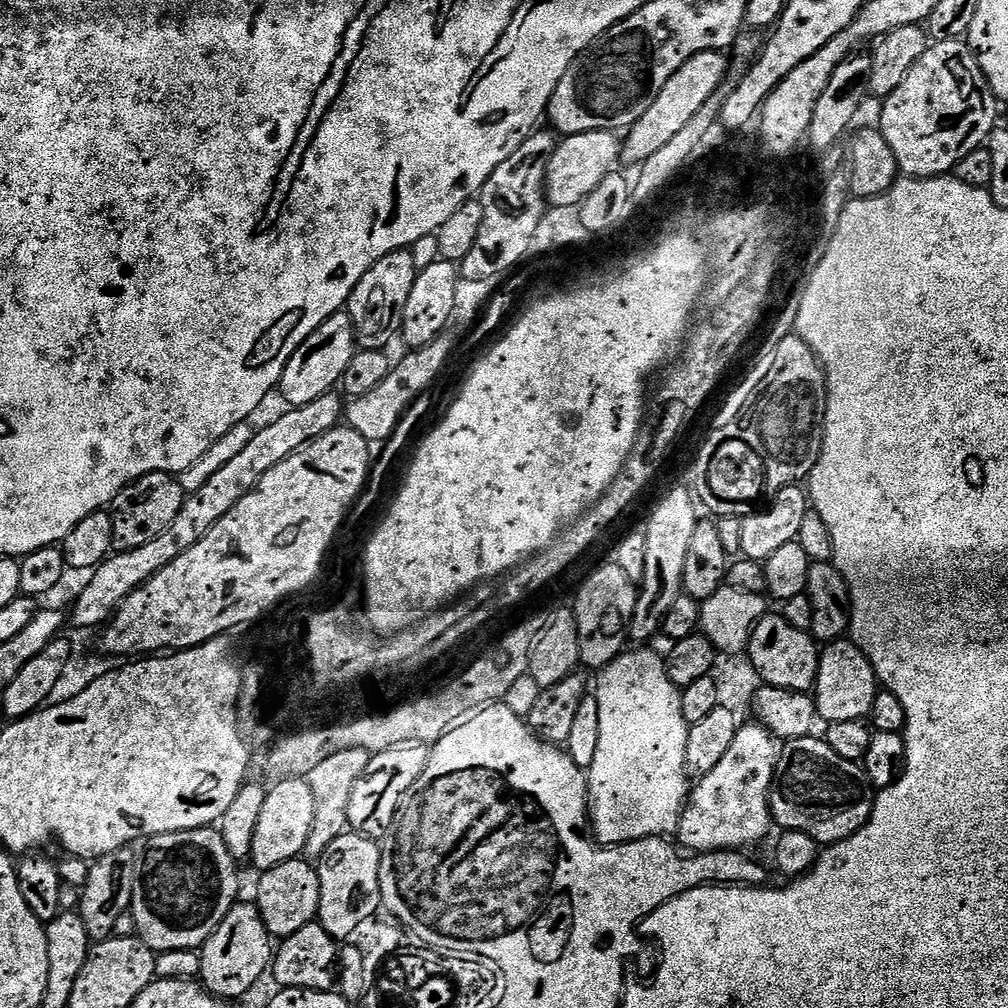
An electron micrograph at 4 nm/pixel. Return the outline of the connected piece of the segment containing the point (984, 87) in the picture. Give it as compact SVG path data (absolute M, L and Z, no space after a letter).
M960 38L937 40L926 50L926 54L922 54L922 58L918 58L910 74L902 78L902 86L883 97L884 109L879 130L893 150L899 171L905 177L943 176L951 173L957 162L970 154L970 150L981 147L988 135L998 127L996 103L998 97L980 69L971 44Z

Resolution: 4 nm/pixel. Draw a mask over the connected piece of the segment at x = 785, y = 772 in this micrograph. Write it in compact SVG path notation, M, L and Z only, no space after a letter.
M813 734L783 741L768 804L772 808L773 821L781 829L797 828L810 834L810 838L814 838L822 846L827 846L850 838L855 832L862 830L862 826L868 824L876 805L877 789L872 787L863 763L842 758L842 754L834 754L827 739L820 737L819 740L818 736Z

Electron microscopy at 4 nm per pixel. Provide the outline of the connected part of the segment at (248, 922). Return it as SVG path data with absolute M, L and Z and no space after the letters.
M237 902L230 914L222 918L218 930L199 949L201 984L221 1001L244 996L269 971L274 959L274 938L266 930L255 903Z

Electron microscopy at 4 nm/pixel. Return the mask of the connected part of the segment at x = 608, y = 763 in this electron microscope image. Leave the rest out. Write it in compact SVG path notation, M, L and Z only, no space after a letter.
M648 646L637 648L640 648L637 652L621 652L617 660L599 669L600 681L594 684L599 719L598 754L594 754L594 762L586 769L588 806L591 831L605 846L629 844L651 836L664 838L675 833L690 795L690 769L686 758L690 726L682 714L681 689L668 676L663 655L651 652Z

